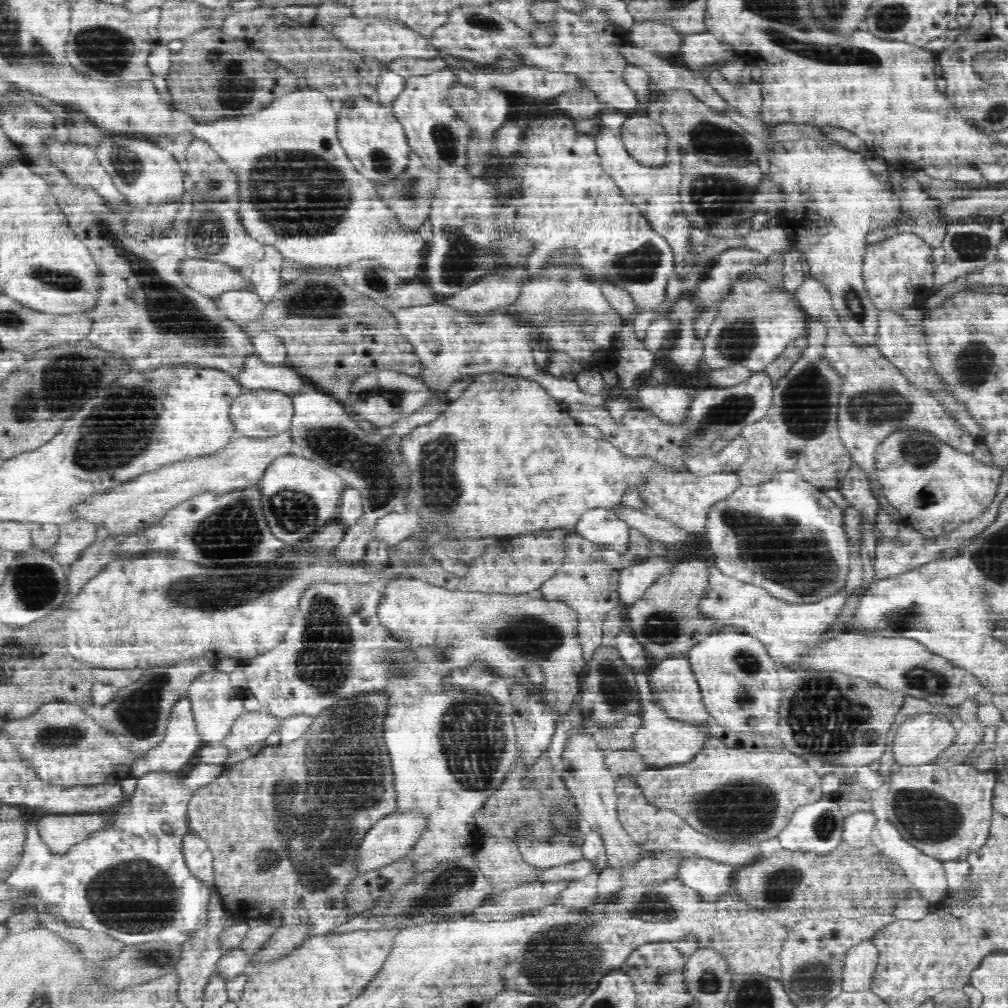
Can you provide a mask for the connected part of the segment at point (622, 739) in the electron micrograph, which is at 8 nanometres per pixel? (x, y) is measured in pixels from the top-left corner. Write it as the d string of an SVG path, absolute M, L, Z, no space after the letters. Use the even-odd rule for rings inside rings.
M641 715L627 716L616 728L611 731L602 731L593 720L582 720L584 732L599 741L600 748L608 751L633 750L635 734L642 728Z

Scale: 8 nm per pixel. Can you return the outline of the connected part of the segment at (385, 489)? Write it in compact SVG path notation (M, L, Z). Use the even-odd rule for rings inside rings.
M312 390L293 395L295 414L291 422L291 432L298 453L326 468L340 468L336 472L344 482L360 493L363 513L348 529L346 536L337 547L339 556L345 560L365 556L368 543L374 538L376 525L391 512L404 512L410 504L410 468L402 454L402 438L394 434L392 427L368 426L345 406L345 402L324 393Z

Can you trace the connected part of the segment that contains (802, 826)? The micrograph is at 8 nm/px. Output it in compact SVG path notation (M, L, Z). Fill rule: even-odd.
M824 795L812 804L798 807L790 824L779 832L778 838L784 849L810 851L823 855L836 850L841 845L846 818L835 796Z

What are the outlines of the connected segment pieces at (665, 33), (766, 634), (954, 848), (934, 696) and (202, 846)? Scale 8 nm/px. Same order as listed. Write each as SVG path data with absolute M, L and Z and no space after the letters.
M640 20L631 26L632 40L636 44L648 44L648 48L664 48L664 52L676 52L682 46L680 32L676 32L668 24L660 24L654 20Z
M719 569L714 572L716 574L712 575L712 586L708 590L708 600L704 600L703 612L710 612L711 616L722 620L720 624L740 624L739 628L744 628L744 632L760 636L760 640L764 640L768 646L768 652L772 652L774 658L780 658L786 666L802 660L806 646L814 644L816 638L826 630L826 626L834 620L834 614L838 614L838 610L844 606L848 594L844 586L834 596L821 599L822 602L788 606L770 598L768 592L758 587L726 578Z
M929 763L922 765L895 764L892 772L891 767L890 770L884 770L884 772L890 783L888 804L894 808L894 812L888 818L912 846L940 860L960 861L966 861L972 852L980 846L984 846L989 837L994 812L995 790L998 782L994 771L979 772L970 764L942 766Z
M845 631L842 632L840 638L835 638L824 643L822 652L814 649L812 654L804 656L804 662L808 664L810 670L842 670L846 674L855 677L862 677L871 682L878 683L882 688L904 692L905 696L914 696L920 700L926 700L930 704L942 704L941 708L958 708L967 700L974 700L974 696L983 688L978 676L974 676L967 669L961 666L954 666L952 662L948 662L944 656L940 654L932 654L924 644L920 644L913 638L878 638L866 636L844 636Z
M186 832L182 840L183 857L194 878L200 879L212 892L216 890L214 855L210 852L208 843L196 833Z

